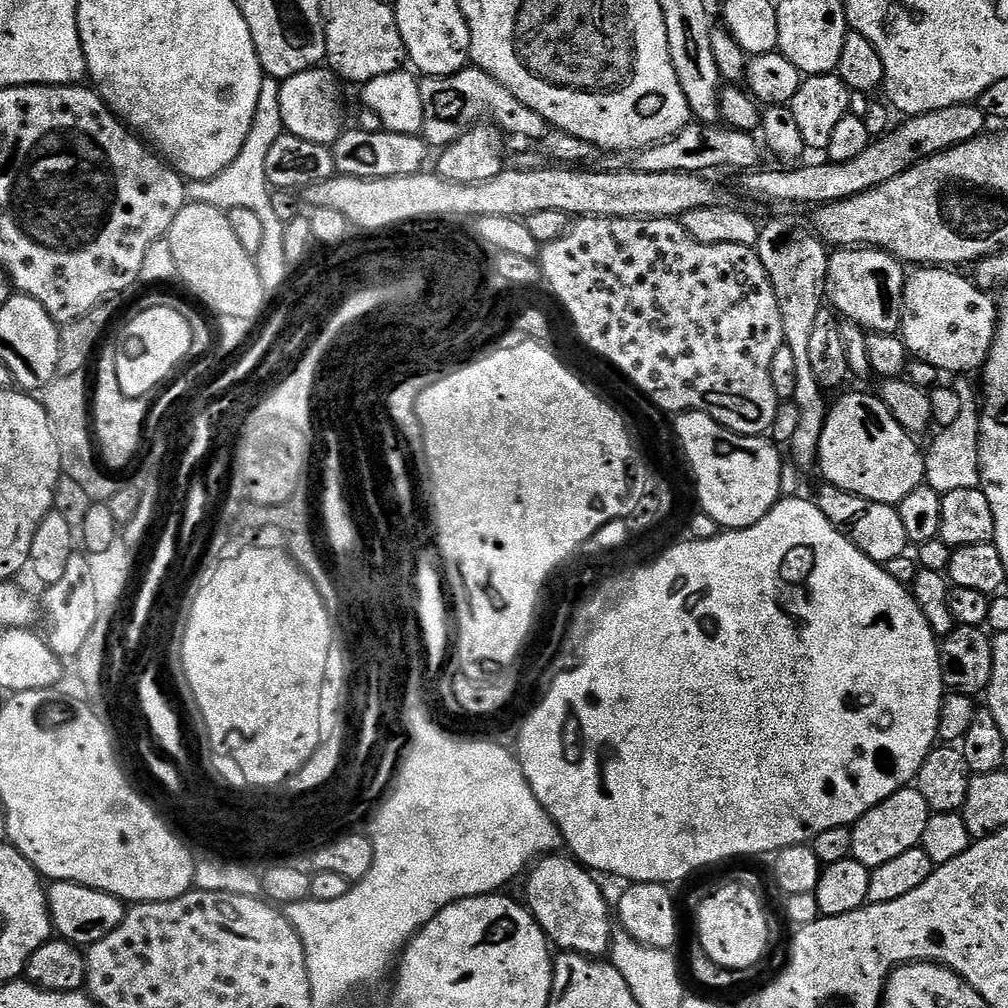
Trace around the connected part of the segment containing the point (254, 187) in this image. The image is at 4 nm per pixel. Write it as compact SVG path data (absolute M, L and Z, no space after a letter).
M265 78L262 90L258 94L258 108L254 110L254 120L250 132L246 134L246 142L242 150L238 150L238 158L226 166L214 178L209 180L190 180L186 184L186 196L191 203L205 204L215 208L229 209L242 207L255 213L262 222L264 241L259 255L279 253L283 246L283 232L285 225L281 224L270 206L272 192L266 178L266 154L270 154L270 146L278 142L278 138L285 135L282 112L280 110L280 85L281 81Z

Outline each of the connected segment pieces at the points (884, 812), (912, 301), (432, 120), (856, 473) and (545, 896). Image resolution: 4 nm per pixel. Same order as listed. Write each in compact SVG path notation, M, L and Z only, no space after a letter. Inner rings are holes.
M909 786L890 794L886 802L874 806L863 816L852 829L852 855L851 859L862 862L869 870L882 866L882 862L890 862L906 854L906 850L920 847L922 834L926 834L926 822L930 809L926 798L914 786Z
M920 266L907 277L898 335L913 357L944 372L983 369L996 337L998 304L985 289L948 266Z
M465 66L452 76L429 76L420 80L422 98L422 139L429 149L443 150L469 128L491 121L501 133L525 136L538 142L544 136L544 119L506 90L499 82L475 66Z
M848 392L840 401L833 403L828 410L826 426L822 430L818 472L824 475L827 483L838 486L850 494L858 494L862 498L870 498L870 502L882 502L899 506L902 498L910 494L920 484L925 483L924 457L922 448L916 445L917 437L907 432L890 414L879 395L868 392Z
M560 855L541 856L531 865L523 896L526 907L557 949L578 952L581 956L603 957L609 953L614 939L610 904L589 869L571 855Z

